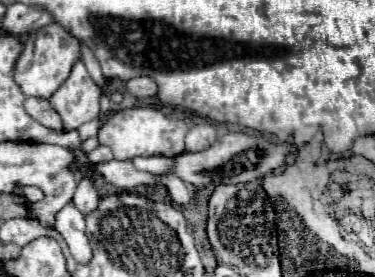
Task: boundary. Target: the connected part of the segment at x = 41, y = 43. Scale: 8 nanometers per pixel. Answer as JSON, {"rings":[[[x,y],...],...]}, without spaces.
{"rings":[[[50,23],[36,33],[30,33],[24,51],[16,63],[16,83],[26,97],[52,97],[52,93],[68,79],[72,65],[80,59],[80,41],[72,37],[62,25]]]}

